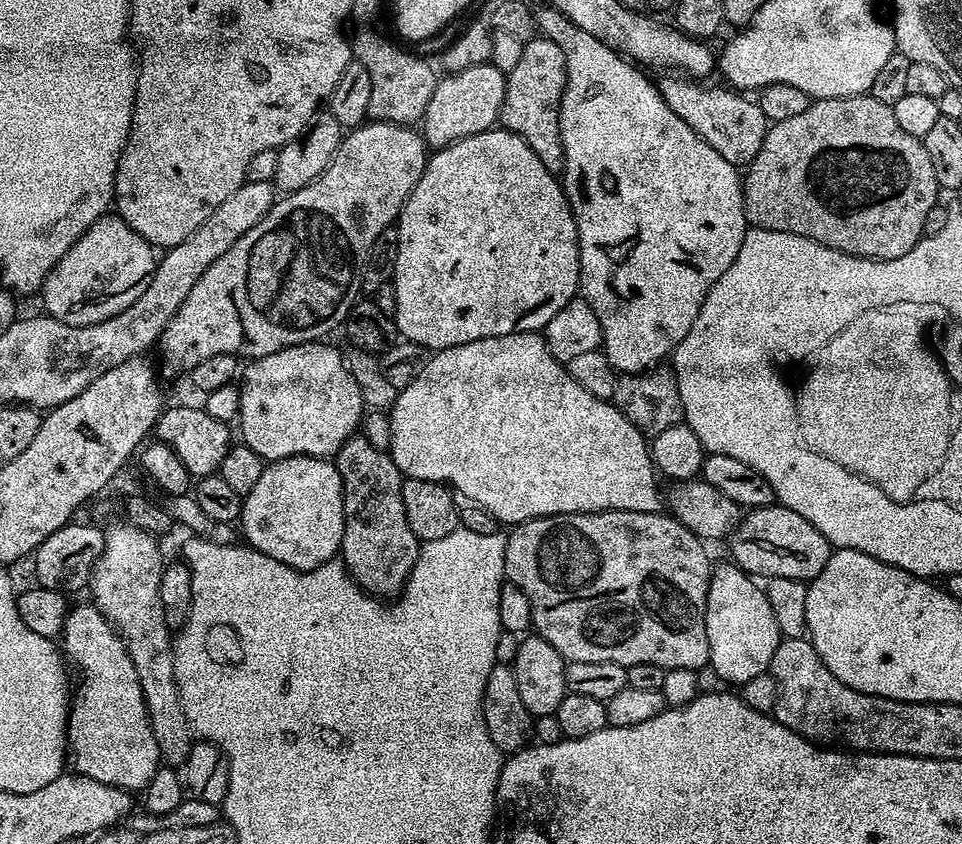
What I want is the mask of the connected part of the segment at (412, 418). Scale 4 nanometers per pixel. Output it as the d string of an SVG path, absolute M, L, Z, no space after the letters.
M515 332L433 351L425 359L414 382L399 389L395 395L392 417L388 420L387 447L400 473L409 480L433 480L436 484L451 486L461 497L464 495L468 499L465 501L471 502L475 507L485 508L501 525L515 526L524 524L527 520L537 520L539 516L569 516L572 512L659 512L665 507L666 500L662 492L660 496L660 488L656 485L658 473L644 433L636 429L621 412L614 411L609 401L594 398L590 390L582 390L582 386L574 382L567 367L552 357L543 335Z

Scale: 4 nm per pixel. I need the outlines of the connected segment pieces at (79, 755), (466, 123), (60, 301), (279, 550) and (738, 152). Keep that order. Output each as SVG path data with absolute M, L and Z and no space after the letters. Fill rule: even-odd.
M91 602L80 604L69 611L62 633L62 655L69 665L80 675L80 685L75 685L74 695L68 709L68 746L70 764L77 773L100 783L127 789L143 790L154 778L162 759L158 750L158 742L154 738L154 730L148 721L148 708L144 705L142 686L138 682L138 674L134 670L134 662L130 662L130 654L121 642L112 623L96 609Z
M489 62L482 66L470 66L470 70L449 72L436 82L434 94L426 106L422 121L424 143L429 149L445 148L462 138L482 134L499 121L504 97L505 73L499 72Z
M105 214L82 238L74 241L70 250L49 270L38 293L39 299L44 299L43 311L70 326L102 322L142 298L142 290L150 286L157 263L153 245L143 240L119 215Z
M291 456L290 458L271 461L271 463L262 468L261 477L255 483L254 488L250 490L247 496L243 497L239 523L244 524L244 536L248 539L245 541L255 548L257 552L266 554L286 566L296 568L299 572L309 572L318 566L322 566L327 560L333 559L339 553L340 543L344 537L344 487L335 463L331 459L322 456Z
M664 74L658 80L658 87L666 106L694 130L726 162L730 162L737 170L743 169L752 163L752 160L762 150L762 142L768 133L770 122L766 114L762 114L762 106L755 99L747 100L747 95L733 90L731 87L707 88L707 83L697 82L692 78L685 78L680 74ZM676 75L676 76L668 76ZM684 79L684 80L683 80Z

